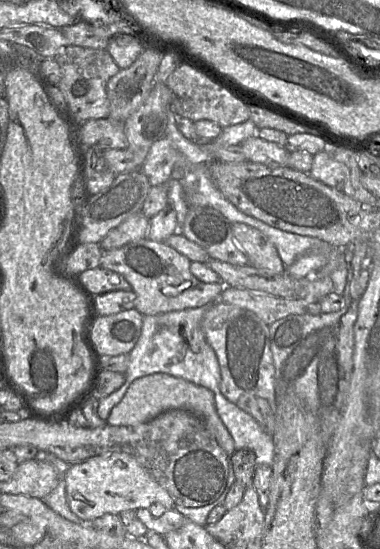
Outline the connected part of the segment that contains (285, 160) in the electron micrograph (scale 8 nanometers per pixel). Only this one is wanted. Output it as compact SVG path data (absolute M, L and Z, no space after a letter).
M254 135L241 143L247 161L262 163L271 167L289 166L289 152L285 146L269 142Z

